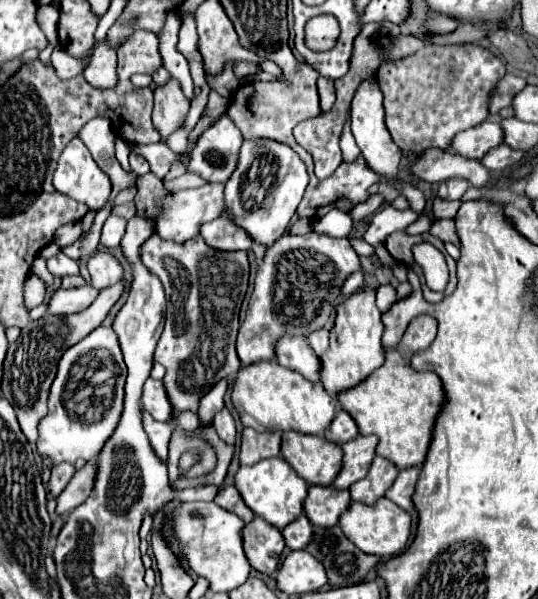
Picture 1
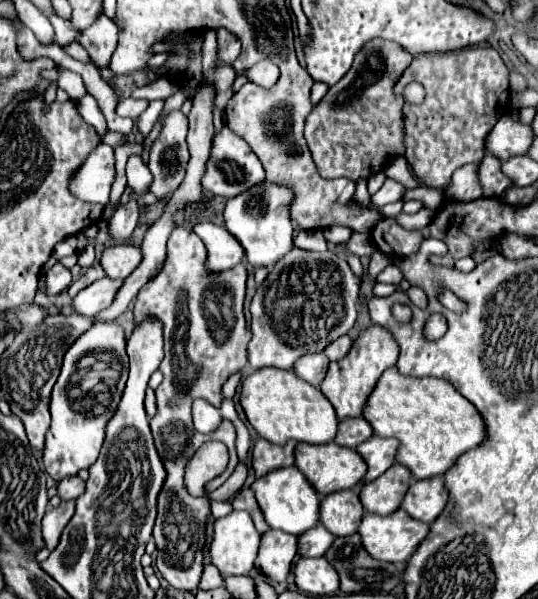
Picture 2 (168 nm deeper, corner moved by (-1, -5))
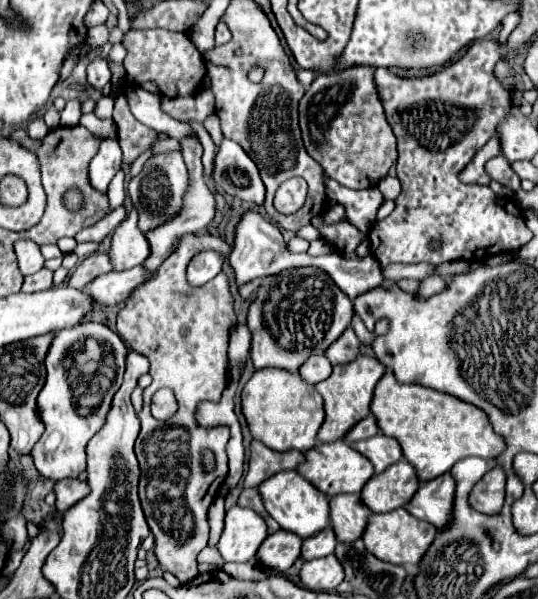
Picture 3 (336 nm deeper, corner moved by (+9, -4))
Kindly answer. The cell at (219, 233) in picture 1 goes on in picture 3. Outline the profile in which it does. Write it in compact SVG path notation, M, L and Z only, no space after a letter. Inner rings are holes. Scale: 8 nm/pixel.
M202 251L200 255L192 257L188 265L188 283L192 287L200 287L214 279L222 271L222 259L216 255L216 251Z

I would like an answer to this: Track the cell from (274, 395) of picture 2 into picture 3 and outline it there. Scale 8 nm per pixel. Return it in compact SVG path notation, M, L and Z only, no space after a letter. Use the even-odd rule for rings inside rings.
M260 369L252 375L252 379L242 389L242 413L248 421L250 433L256 441L262 441L266 447L276 449L280 453L298 449L308 451L316 445L316 433L324 421L324 403L314 385L306 383L298 373L290 373L284 369Z

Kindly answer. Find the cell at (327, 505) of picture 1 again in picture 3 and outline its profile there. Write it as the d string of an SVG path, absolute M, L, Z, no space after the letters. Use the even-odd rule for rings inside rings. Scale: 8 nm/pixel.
M336 495L332 503L332 529L342 543L354 543L362 537L372 511L362 503L360 495Z

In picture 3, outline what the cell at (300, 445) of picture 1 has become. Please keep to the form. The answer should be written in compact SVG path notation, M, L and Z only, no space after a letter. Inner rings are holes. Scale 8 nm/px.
M346 441L340 443L318 443L310 451L304 453L306 461L296 469L304 479L308 479L318 491L324 491L324 495L334 497L340 493L360 493L366 481L374 475L372 463L360 455L352 445Z

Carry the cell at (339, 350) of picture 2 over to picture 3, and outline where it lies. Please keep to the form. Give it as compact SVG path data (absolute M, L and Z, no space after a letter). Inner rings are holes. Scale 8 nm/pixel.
M348 327L344 331L344 335L340 339L336 339L336 343L332 343L332 347L326 351L326 357L330 359L332 365L350 363L358 355L360 355L360 341L352 327Z

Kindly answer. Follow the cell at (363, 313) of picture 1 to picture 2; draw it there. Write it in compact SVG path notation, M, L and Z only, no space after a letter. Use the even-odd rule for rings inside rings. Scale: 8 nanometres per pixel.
M372 322L368 328L364 328L358 334L358 338L352 342L350 352L342 360L330 362L326 378L320 384L320 390L334 406L340 420L344 420L346 416L360 416L362 406L366 404L366 398L372 392L376 380L386 368L394 366L396 360L398 360L398 344L394 342L392 332Z

